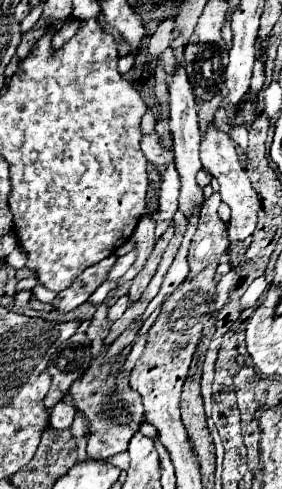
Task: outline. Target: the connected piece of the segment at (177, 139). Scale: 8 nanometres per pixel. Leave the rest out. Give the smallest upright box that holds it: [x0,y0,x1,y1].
[168,62,202,216]

